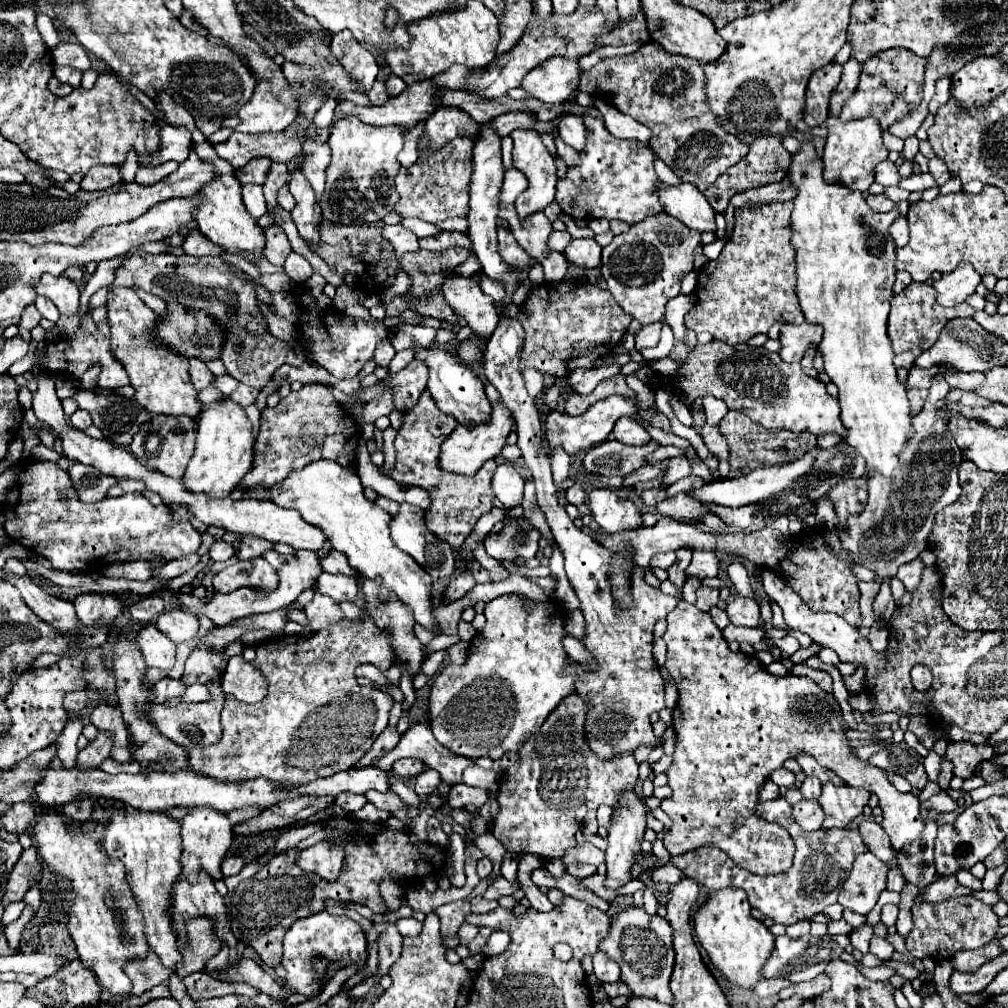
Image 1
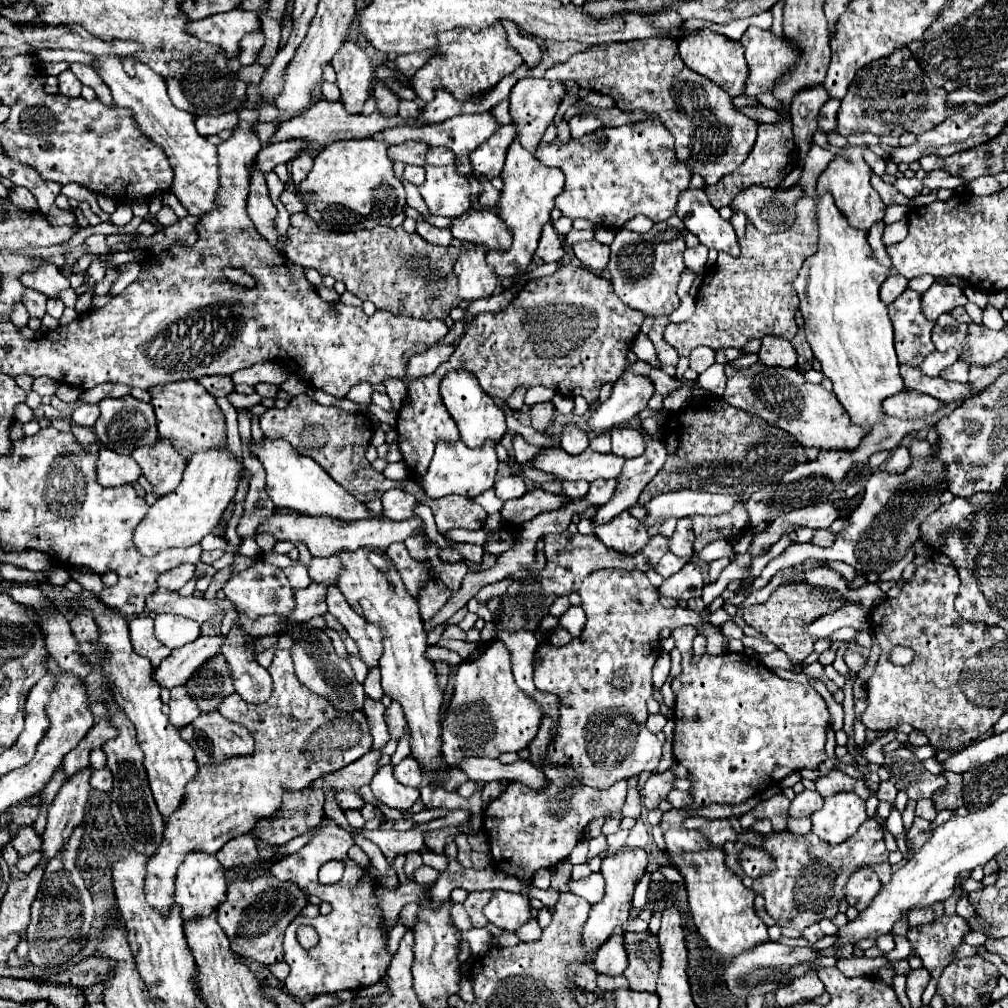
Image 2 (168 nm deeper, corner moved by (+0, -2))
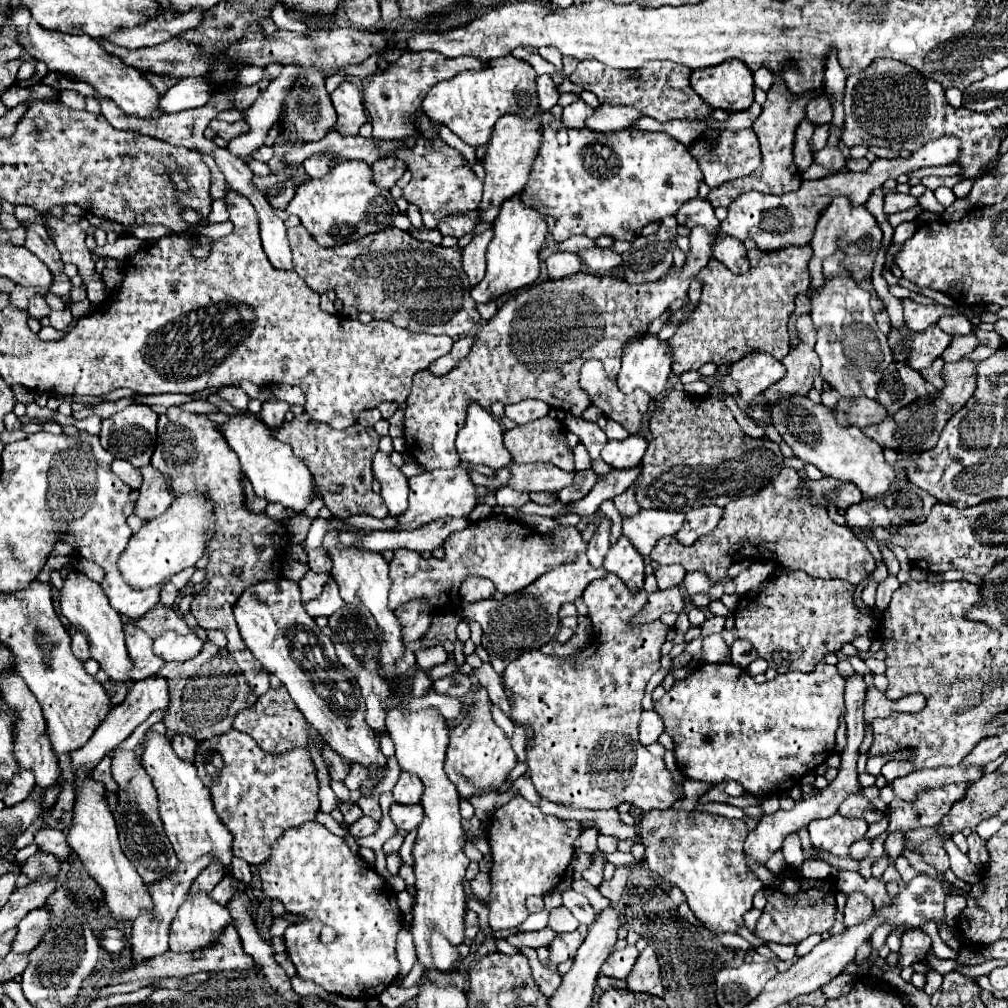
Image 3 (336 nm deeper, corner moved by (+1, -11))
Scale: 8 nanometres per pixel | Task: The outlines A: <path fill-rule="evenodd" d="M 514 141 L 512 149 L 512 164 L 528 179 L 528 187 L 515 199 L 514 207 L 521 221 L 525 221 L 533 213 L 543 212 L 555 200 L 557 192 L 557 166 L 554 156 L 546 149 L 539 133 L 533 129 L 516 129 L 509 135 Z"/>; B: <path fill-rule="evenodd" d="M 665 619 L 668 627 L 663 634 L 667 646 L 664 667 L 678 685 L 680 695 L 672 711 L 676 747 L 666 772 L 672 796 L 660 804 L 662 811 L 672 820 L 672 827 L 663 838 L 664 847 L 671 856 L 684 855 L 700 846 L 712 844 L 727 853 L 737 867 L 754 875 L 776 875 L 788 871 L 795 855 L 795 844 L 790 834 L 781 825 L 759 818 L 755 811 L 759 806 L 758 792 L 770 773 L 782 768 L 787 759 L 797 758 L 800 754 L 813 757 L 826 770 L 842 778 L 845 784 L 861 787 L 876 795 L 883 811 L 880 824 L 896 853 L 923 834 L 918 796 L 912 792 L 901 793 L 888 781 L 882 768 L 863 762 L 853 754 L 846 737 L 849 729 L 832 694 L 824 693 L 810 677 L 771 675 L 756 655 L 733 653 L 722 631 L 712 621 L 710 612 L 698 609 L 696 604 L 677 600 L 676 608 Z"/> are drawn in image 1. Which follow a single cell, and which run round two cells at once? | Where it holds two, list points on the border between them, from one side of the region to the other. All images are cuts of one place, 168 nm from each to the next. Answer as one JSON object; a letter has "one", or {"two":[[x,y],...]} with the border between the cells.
{"A":"one","B":"one"}

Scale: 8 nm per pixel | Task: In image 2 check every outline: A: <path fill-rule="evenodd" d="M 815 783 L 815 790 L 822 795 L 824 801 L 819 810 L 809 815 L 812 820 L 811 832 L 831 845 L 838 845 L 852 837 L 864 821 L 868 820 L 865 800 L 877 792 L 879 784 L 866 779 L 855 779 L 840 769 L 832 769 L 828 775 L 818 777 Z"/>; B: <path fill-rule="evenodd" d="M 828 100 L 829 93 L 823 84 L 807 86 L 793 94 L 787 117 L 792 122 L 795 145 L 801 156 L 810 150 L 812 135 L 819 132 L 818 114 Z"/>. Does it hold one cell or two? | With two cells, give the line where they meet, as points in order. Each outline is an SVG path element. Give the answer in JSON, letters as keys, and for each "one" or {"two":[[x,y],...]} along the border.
{"A":{"two":[[824,798],[832,793],[850,791],[865,799]]},"B":"one"}

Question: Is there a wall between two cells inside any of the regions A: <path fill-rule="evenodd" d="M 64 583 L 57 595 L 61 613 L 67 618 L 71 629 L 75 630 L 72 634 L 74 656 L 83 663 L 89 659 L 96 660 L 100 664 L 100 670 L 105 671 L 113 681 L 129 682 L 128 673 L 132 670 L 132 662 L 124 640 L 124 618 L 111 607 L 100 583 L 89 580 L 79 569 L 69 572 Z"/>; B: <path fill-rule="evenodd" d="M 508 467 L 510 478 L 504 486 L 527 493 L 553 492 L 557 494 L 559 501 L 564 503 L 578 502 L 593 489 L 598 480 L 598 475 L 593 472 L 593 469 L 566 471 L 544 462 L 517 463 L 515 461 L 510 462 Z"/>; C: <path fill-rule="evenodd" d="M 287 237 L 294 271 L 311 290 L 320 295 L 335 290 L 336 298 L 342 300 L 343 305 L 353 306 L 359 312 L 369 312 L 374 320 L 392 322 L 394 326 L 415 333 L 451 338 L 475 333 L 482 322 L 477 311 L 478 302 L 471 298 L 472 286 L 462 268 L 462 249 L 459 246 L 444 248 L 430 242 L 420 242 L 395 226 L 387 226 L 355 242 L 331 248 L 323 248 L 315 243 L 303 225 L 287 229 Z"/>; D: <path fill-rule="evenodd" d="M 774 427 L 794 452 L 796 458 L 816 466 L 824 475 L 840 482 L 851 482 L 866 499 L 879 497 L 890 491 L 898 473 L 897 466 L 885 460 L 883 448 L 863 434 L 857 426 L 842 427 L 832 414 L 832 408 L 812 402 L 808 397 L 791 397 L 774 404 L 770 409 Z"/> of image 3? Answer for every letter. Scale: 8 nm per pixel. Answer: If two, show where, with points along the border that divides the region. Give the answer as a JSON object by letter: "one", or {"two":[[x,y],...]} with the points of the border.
{"A":{"two":[[75,631],[77,630],[85,638],[91,658]]},"B":{"two":[[575,471],[572,482],[563,487],[557,494]]},"C":"one","D":"one"}

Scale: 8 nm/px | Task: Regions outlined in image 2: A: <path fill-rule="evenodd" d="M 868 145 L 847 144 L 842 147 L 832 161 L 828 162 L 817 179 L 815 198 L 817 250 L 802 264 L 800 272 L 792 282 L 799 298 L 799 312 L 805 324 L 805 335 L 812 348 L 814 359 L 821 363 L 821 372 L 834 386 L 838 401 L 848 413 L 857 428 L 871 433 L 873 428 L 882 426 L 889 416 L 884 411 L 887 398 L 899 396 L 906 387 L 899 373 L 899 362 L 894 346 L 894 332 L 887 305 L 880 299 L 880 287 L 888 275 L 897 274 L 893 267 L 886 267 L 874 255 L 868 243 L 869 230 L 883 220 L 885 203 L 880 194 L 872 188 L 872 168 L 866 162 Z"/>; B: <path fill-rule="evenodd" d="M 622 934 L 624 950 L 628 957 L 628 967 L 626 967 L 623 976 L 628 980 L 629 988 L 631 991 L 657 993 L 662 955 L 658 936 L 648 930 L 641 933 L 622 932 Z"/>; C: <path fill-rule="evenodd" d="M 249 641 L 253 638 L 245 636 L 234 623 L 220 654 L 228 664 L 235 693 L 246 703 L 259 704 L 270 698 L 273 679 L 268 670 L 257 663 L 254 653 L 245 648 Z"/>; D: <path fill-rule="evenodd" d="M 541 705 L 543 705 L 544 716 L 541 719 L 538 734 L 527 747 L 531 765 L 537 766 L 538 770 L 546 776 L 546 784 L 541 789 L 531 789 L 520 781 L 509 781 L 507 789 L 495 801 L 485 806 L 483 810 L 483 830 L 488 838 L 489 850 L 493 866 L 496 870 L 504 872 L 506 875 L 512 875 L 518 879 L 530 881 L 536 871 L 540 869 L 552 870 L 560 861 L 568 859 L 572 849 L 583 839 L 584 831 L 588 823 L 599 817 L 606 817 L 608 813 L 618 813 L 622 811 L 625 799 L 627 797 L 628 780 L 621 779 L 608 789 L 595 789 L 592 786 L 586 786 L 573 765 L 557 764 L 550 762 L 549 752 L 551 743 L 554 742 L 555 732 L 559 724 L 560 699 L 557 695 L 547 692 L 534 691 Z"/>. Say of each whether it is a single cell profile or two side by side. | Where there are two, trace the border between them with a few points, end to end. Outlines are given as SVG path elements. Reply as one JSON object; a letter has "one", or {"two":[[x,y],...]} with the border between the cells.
{"A":{"two":[[817,196],[827,191],[847,222],[868,232]]},"B":"one","C":"one","D":"one"}

